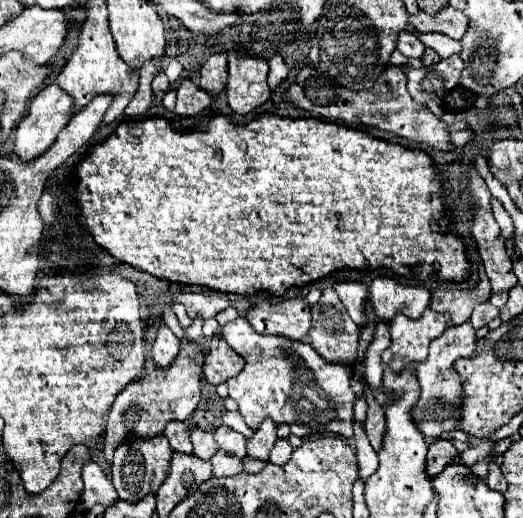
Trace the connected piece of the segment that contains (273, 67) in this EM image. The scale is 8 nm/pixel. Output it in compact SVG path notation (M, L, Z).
M273 54L269 58L269 76L267 76L267 82L269 82L271 90L277 90L279 82L285 80L287 74L289 74L289 70L287 70L287 66L283 62L283 56L281 54Z

